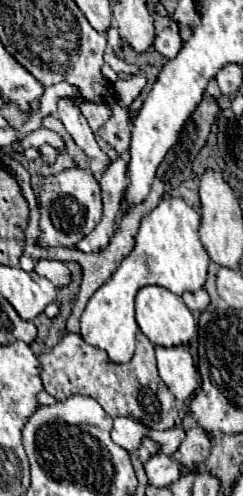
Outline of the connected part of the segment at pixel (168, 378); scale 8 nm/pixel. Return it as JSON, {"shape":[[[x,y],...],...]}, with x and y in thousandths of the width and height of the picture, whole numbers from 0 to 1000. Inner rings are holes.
{"shape":[[[638,700],[654,760],[728,808],[778,804],[811,784],[819,752],[770,700]]]}

